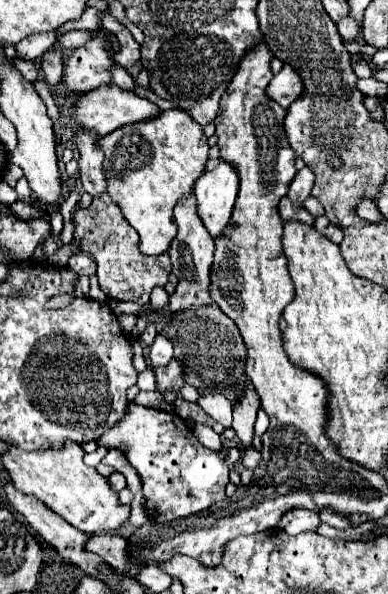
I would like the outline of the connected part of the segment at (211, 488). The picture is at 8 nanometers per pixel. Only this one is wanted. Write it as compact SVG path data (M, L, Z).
M131 402L127 406L127 414L117 422L117 426L113 426L107 434L103 434L97 440L97 444L105 448L121 450L127 456L127 460L135 466L143 482L145 506L147 506L151 522L171 522L175 518L185 518L201 510L207 510L211 504L225 498L225 486L229 484L229 466L225 462L225 454L205 448L195 438L193 430L187 428L183 418L179 418L179 414L175 412L145 408Z

